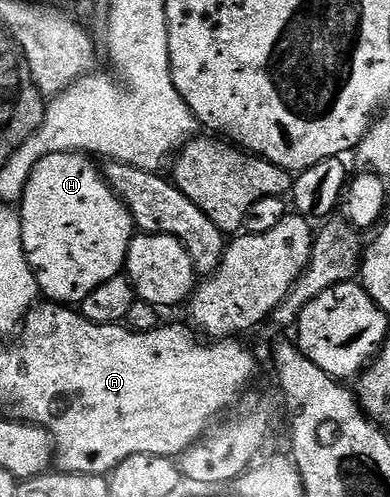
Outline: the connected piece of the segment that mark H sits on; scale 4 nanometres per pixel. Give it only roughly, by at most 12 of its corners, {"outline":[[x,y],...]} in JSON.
{"outline":[[70,151],[21,200],[40,292],[79,305],[127,266],[134,217]]}

